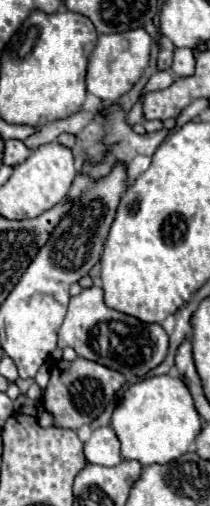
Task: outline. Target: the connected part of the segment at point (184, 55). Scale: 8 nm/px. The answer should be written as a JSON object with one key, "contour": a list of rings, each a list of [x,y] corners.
{"contour":[[[174,49],[174,63],[172,63],[172,71],[180,77],[180,75],[192,75],[194,71],[194,55],[190,49]]]}

